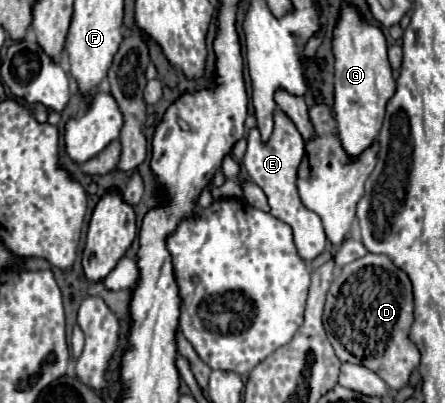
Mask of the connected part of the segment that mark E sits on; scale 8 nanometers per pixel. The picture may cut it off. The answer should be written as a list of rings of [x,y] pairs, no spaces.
[[[278,110],[278,114],[274,114],[274,130],[272,130],[272,136],[268,138],[268,142],[260,140],[260,132],[256,128],[250,128],[246,138],[248,138],[248,148],[246,148],[246,154],[242,160],[246,172],[268,196],[268,204],[272,208],[270,214],[276,216],[278,220],[286,222],[288,226],[292,226],[294,244],[298,248],[298,254],[306,262],[312,262],[324,250],[326,236],[324,236],[320,218],[300,202],[300,196],[296,190],[296,172],[298,172],[298,166],[304,156],[304,138],[298,134],[298,128],[294,126],[294,122],[290,122],[290,118],[282,110]]]

